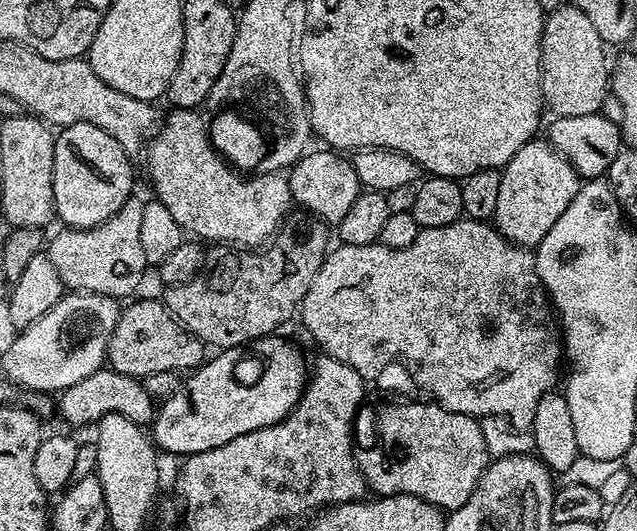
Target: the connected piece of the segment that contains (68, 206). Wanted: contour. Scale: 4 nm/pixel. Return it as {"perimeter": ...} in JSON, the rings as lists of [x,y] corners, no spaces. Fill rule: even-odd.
{"perimeter":[[[78,122],[72,126],[64,126],[55,134],[55,151],[53,152],[53,200],[55,201],[55,218],[63,221],[67,228],[84,230],[93,228],[105,220],[109,220],[133,196],[131,190],[135,186],[135,174],[131,171],[132,159],[101,128],[93,124]]]}

